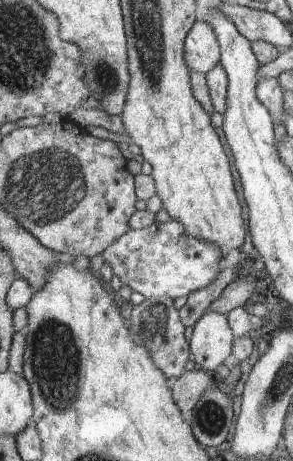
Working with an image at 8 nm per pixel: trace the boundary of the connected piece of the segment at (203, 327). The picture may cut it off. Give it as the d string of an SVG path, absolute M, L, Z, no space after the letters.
M207 310L192 333L190 346L196 366L213 374L233 356L236 337L229 325L228 314Z

